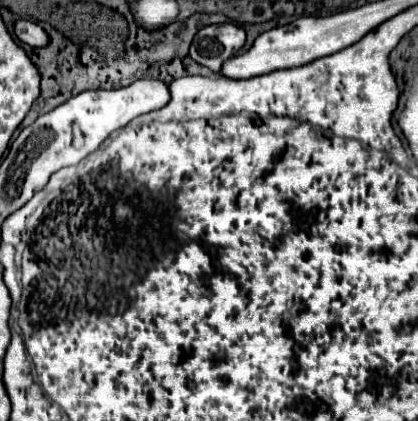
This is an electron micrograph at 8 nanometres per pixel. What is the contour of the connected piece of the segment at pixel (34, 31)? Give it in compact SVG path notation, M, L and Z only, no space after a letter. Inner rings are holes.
M17 21L15 35L31 47L45 47L49 43L49 35L45 35L45 29L33 21Z

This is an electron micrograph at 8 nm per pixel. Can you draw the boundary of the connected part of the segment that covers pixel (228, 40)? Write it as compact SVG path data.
M233 23L209 25L195 35L191 43L191 57L199 65L209 67L213 73L219 73L223 63L231 59L243 45L245 29Z

